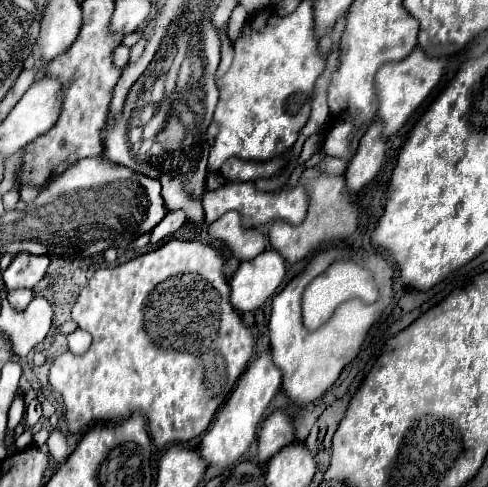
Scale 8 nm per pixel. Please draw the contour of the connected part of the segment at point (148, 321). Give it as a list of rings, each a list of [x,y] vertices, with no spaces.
[[[169,240],[167,244],[163,244],[161,248],[137,256],[121,266],[115,268],[101,268],[97,270],[91,280],[87,282],[87,286],[81,290],[81,294],[77,296],[77,302],[71,310],[71,320],[77,322],[77,328],[87,330],[93,336],[93,342],[89,346],[89,350],[81,356],[75,356],[71,352],[63,352],[61,356],[55,358],[51,370],[49,370],[49,386],[53,392],[61,394],[63,404],[65,404],[65,422],[67,422],[67,430],[71,434],[77,434],[81,428],[89,426],[95,420],[125,420],[133,414],[141,414],[147,420],[147,430],[149,436],[153,438],[155,446],[167,446],[173,442],[187,442],[193,440],[195,436],[203,434],[209,426],[209,422],[213,420],[217,408],[223,404],[223,400],[229,396],[229,392],[233,390],[237,378],[241,376],[241,372],[245,370],[251,354],[253,354],[253,336],[249,332],[249,328],[243,324],[241,316],[235,312],[235,308],[229,302],[229,284],[225,280],[223,274],[223,256],[219,250],[199,242],[199,240]]]

